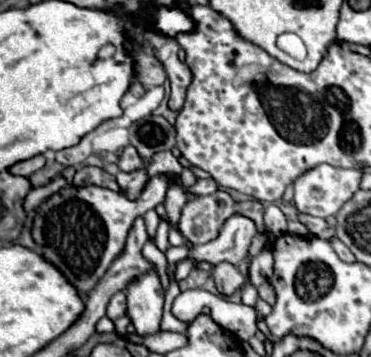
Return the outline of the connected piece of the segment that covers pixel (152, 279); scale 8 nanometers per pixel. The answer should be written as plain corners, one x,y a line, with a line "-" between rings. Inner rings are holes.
149,270
147,274
137,276
127,292
127,314
139,336
149,336
159,332
161,314
163,314
163,286
157,270

